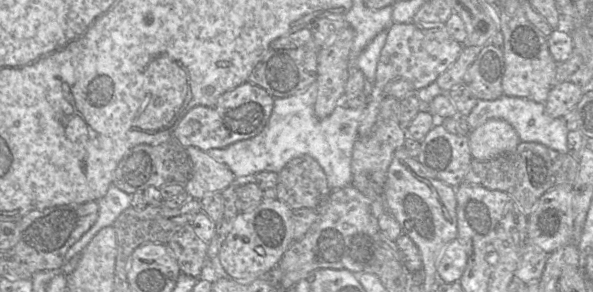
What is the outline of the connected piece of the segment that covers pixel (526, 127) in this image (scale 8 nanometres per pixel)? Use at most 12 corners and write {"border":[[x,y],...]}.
{"border":[[503,95],[479,100],[470,129],[508,122],[521,142],[570,154],[569,130],[542,103]]}

